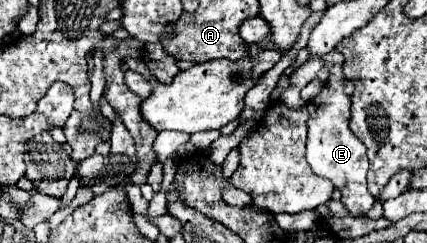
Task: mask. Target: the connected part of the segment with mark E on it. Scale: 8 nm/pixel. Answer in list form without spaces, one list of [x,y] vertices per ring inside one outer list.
[[[335,65],[331,69],[329,81],[321,89],[321,93],[309,101],[309,137],[307,137],[307,163],[309,167],[319,175],[329,179],[341,193],[341,203],[347,207],[347,211],[355,217],[363,217],[371,205],[375,203],[375,197],[367,189],[367,171],[369,161],[365,153],[365,145],[351,133],[349,129],[349,97],[343,91],[343,69],[341,65]]]

